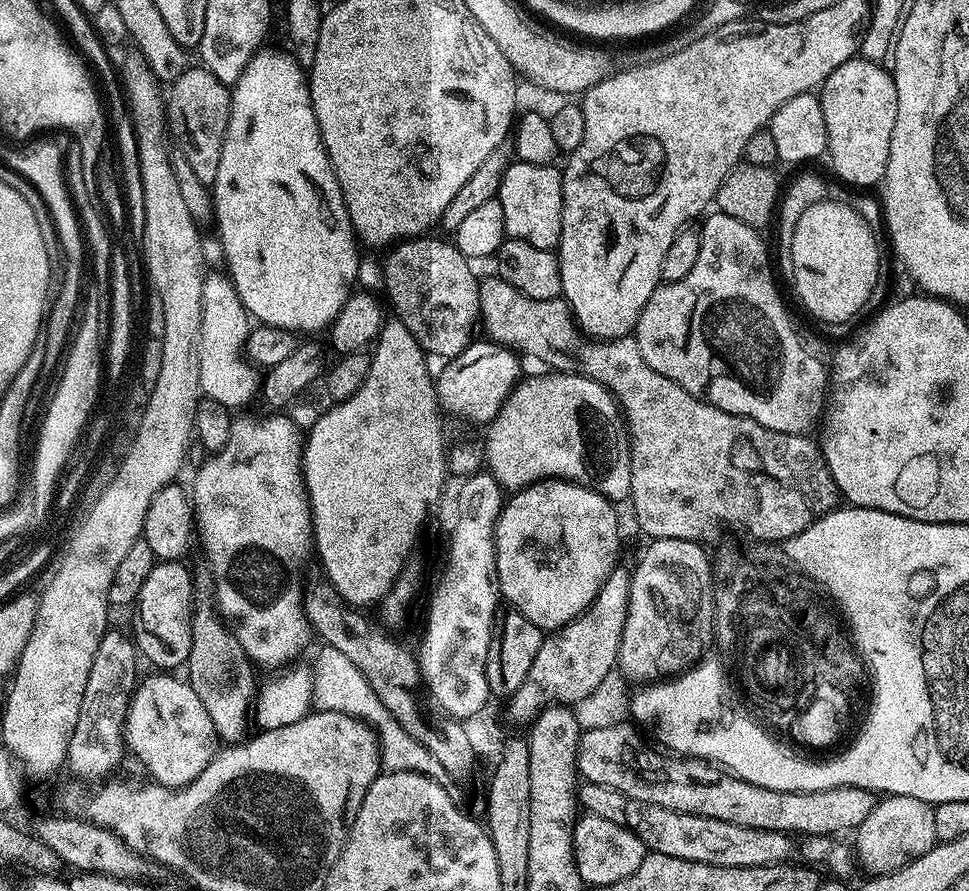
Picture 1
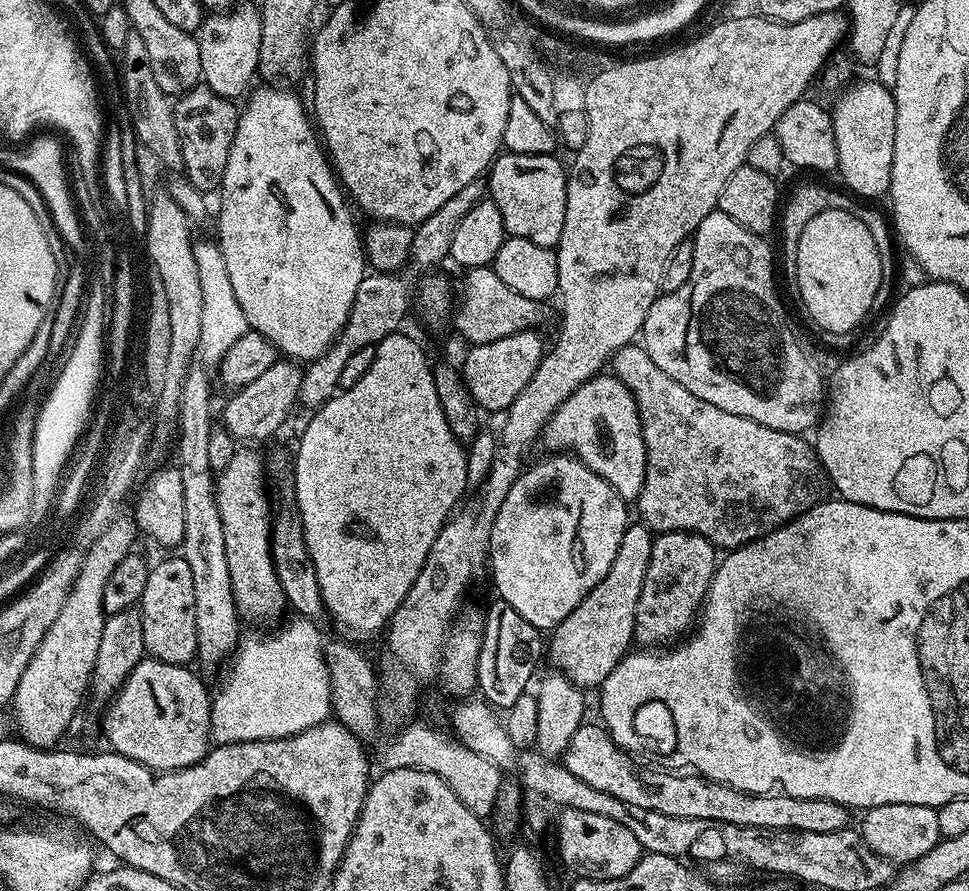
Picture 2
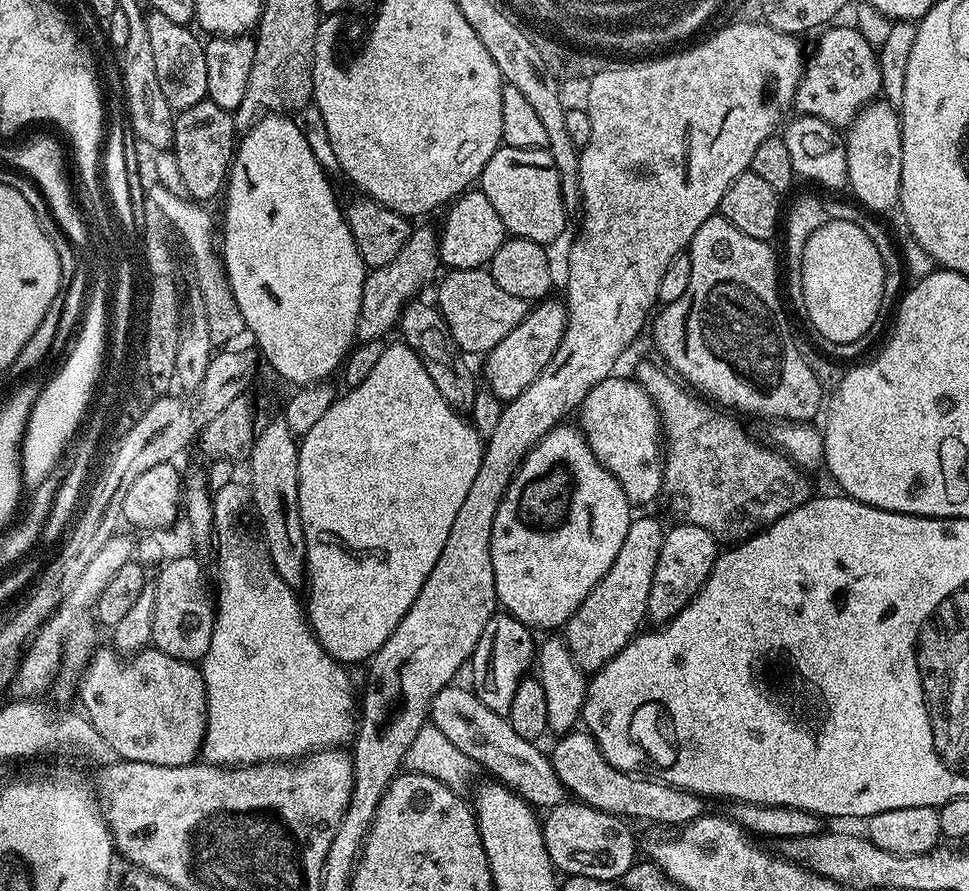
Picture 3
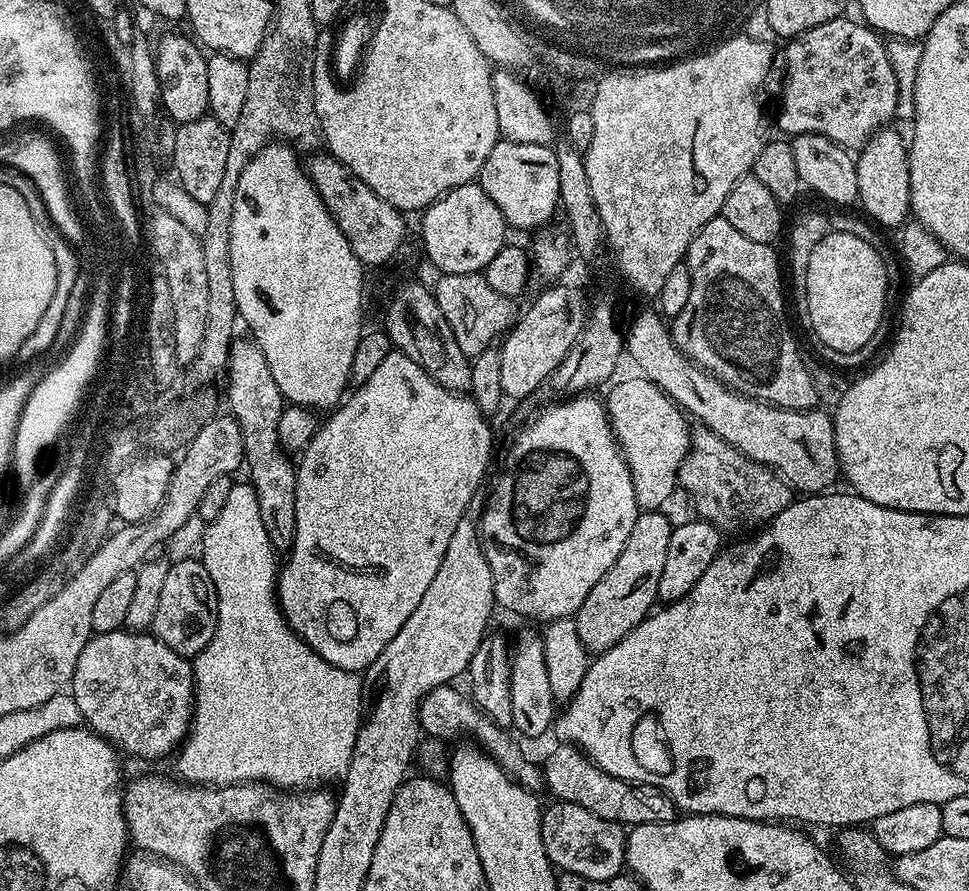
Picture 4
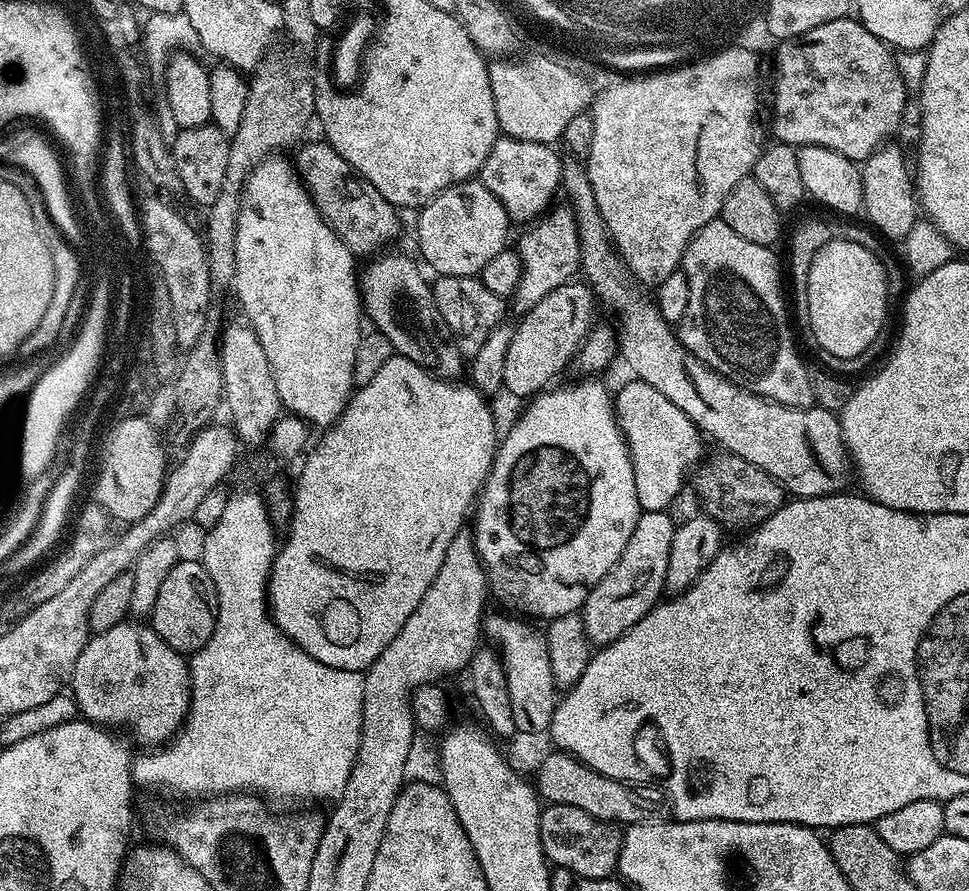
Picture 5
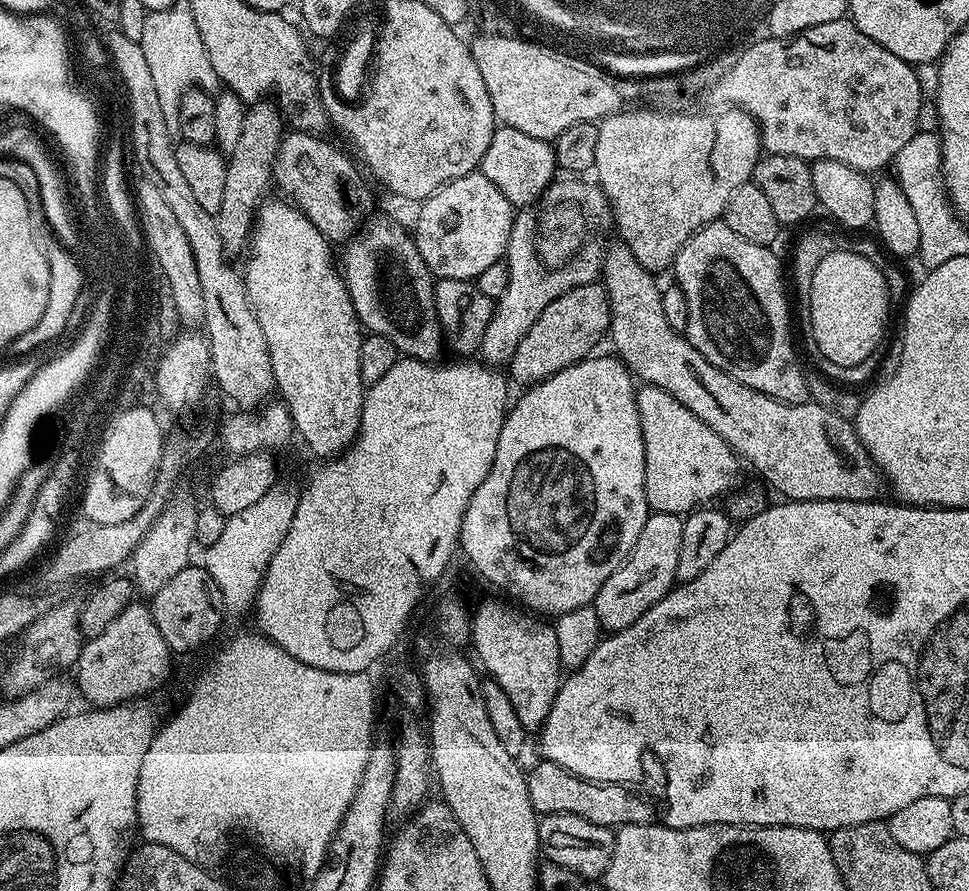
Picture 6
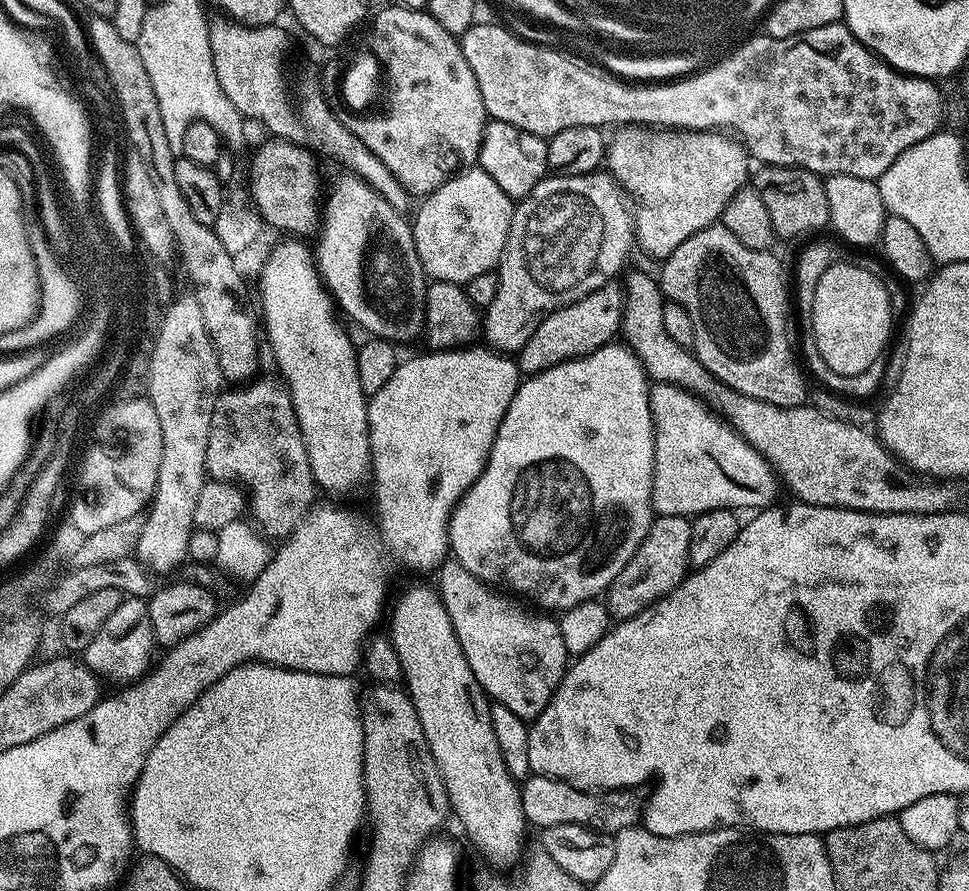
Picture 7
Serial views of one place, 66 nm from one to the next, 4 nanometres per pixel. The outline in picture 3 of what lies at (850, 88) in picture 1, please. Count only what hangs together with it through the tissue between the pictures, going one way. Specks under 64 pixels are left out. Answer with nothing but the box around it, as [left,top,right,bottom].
[844,102,902,214]

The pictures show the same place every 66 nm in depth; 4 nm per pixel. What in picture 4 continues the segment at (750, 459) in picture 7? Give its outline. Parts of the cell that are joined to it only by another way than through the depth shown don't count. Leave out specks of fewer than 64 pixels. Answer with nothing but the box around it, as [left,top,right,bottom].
[606,374,690,512]

